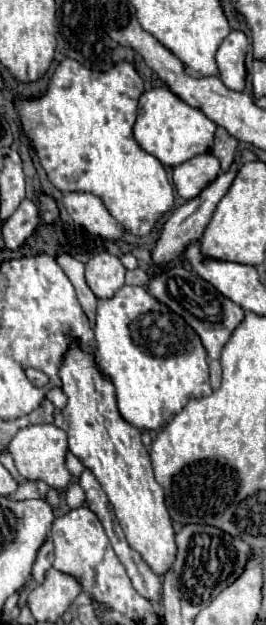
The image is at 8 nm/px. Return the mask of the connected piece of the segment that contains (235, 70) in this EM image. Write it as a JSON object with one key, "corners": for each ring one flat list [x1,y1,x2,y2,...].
{"corners":[[232,31,220,45,216,53,218,69,220,69,220,79,222,83,232,89,232,91,242,91,244,89,244,77,246,77,246,59,248,51,248,37,242,31]]}

